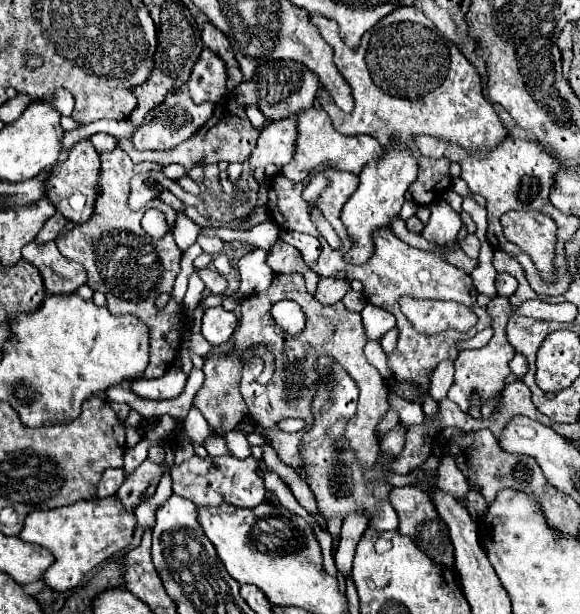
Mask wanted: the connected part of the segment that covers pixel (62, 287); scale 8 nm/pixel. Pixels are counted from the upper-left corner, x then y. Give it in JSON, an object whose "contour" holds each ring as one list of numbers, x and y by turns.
{"contour":[[30,242,22,248,22,258,40,270,48,294,72,294,78,286,86,284,84,266,62,258,56,242]]}

